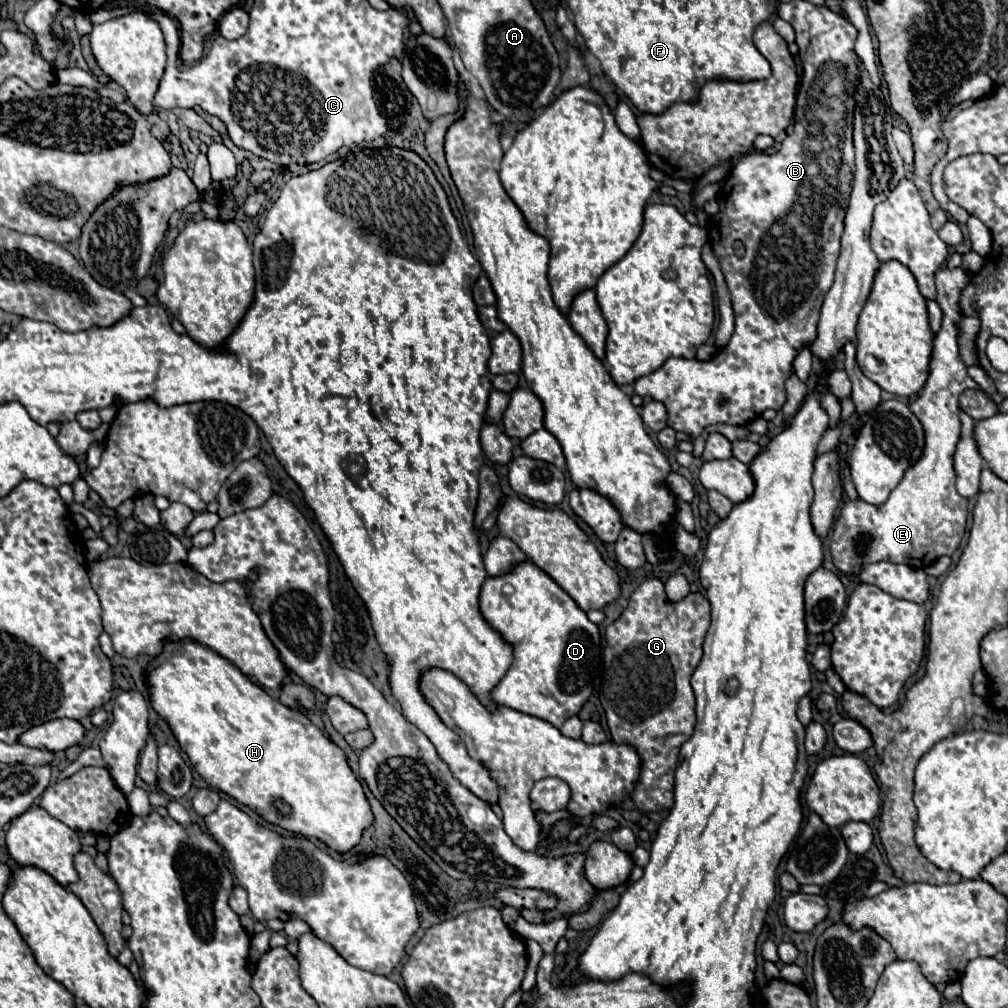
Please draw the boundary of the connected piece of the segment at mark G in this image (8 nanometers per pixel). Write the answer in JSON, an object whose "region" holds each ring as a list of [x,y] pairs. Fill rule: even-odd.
{"region":[[[646,579],[628,601],[622,615],[606,629],[604,651],[604,681],[600,703],[606,713],[608,729],[614,743],[632,743],[642,757],[642,775],[632,793],[638,809],[652,813],[674,805],[674,771],[678,763],[680,745],[692,735],[696,725],[696,701],[690,687],[690,675],[702,659],[702,643],[710,625],[710,603],[702,593],[688,593],[684,599],[672,603],[666,597],[660,579]]]}

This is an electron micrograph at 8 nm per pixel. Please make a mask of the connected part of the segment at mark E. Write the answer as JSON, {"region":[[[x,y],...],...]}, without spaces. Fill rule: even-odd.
{"region":[[[942,267],[936,273],[938,305],[942,307],[944,319],[942,327],[934,337],[934,351],[930,361],[930,377],[926,387],[910,403],[912,413],[920,419],[924,427],[924,449],[920,459],[906,469],[898,487],[890,493],[888,501],[882,505],[870,505],[862,499],[846,501],[840,509],[840,515],[834,523],[830,553],[834,565],[844,573],[856,573],[864,563],[876,563],[884,559],[898,559],[898,563],[922,569],[928,567],[942,555],[952,555],[964,535],[966,517],[968,517],[968,499],[956,491],[956,473],[952,467],[952,455],[960,437],[960,407],[958,397],[964,389],[976,387],[968,377],[968,367],[960,357],[958,335],[960,335],[960,295],[966,285],[972,281],[972,273],[964,267],[948,269]],[[950,521],[950,539],[934,541],[932,527]]]}

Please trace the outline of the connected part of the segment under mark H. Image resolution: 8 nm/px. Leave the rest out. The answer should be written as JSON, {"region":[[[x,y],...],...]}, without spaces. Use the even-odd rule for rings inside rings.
{"region":[[[176,641],[176,643],[166,643],[164,645],[164,653],[158,655],[152,663],[150,663],[152,671],[148,673],[148,687],[150,687],[150,699],[152,699],[152,707],[158,711],[158,715],[170,725],[170,729],[174,731],[182,751],[190,757],[194,769],[200,773],[200,777],[212,785],[214,789],[224,791],[226,795],[234,797],[238,803],[250,807],[252,811],[256,811],[262,819],[266,819],[272,825],[278,825],[290,833],[302,835],[302,837],[310,837],[310,839],[318,839],[324,845],[328,845],[330,849],[338,851],[338,853],[348,853],[356,847],[356,843],[360,843],[362,839],[362,831],[366,831],[372,823],[374,823],[374,815],[370,809],[370,803],[362,791],[360,781],[354,777],[344,751],[334,745],[330,739],[324,737],[324,733],[310,721],[306,721],[306,717],[300,711],[294,711],[286,705],[282,705],[278,699],[272,699],[264,689],[260,689],[256,683],[252,683],[248,677],[244,677],[232,663],[228,663],[226,659],[222,659],[218,653],[214,653],[208,647],[202,647],[194,641]]]}

